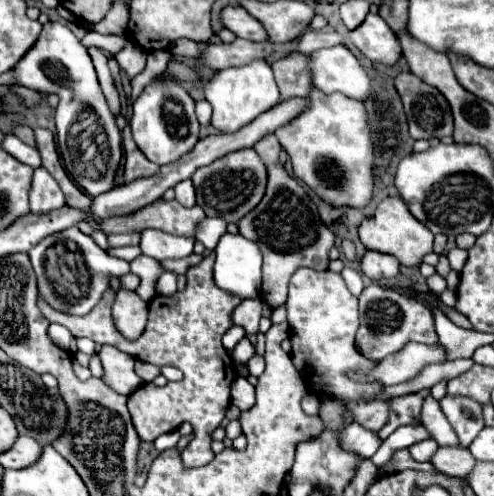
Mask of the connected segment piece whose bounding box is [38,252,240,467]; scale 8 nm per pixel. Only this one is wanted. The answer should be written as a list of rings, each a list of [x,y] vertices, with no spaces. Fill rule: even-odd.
[[[215,252],[205,257],[194,269],[186,273],[188,285],[182,293],[174,293],[170,297],[156,295],[152,299],[152,313],[148,317],[146,331],[136,341],[128,341],[120,337],[120,331],[112,319],[112,303],[114,303],[114,289],[108,287],[98,301],[98,305],[78,317],[68,315],[54,309],[46,299],[38,299],[38,307],[42,315],[52,321],[68,327],[74,337],[102,337],[104,345],[114,345],[116,349],[152,363],[152,365],[172,365],[184,373],[182,381],[166,383],[164,387],[156,387],[152,383],[140,385],[132,395],[128,395],[128,409],[132,415],[132,423],[144,441],[154,441],[158,435],[174,431],[180,423],[188,421],[194,427],[194,439],[184,449],[184,465],[186,467],[200,467],[202,463],[210,463],[214,457],[212,451],[212,433],[222,423],[226,409],[230,405],[230,385],[234,383],[238,371],[234,359],[222,345],[222,335],[232,327],[230,313],[240,303],[236,295],[228,295],[220,291],[213,279]]]

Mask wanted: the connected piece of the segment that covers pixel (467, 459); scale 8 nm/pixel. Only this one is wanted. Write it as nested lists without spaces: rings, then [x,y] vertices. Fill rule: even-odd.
[[[440,447],[432,457],[432,465],[446,475],[468,479],[476,465],[476,459],[464,447]]]

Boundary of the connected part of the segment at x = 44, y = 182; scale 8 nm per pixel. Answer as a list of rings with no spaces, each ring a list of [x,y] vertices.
[[[36,167],[32,177],[32,189],[30,189],[30,211],[40,215],[60,209],[64,205],[66,205],[64,193],[54,181],[54,177],[44,167]]]

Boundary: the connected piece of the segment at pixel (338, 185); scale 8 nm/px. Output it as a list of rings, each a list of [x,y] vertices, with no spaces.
[[[312,89],[308,97],[312,99],[308,111],[304,111],[304,115],[296,119],[296,123],[288,123],[288,127],[284,129],[280,127],[280,131],[276,131],[280,145],[286,149],[286,153],[292,159],[294,175],[332,207],[366,207],[372,201],[372,191],[374,191],[374,143],[364,105],[340,93],[324,95],[318,89]]]

